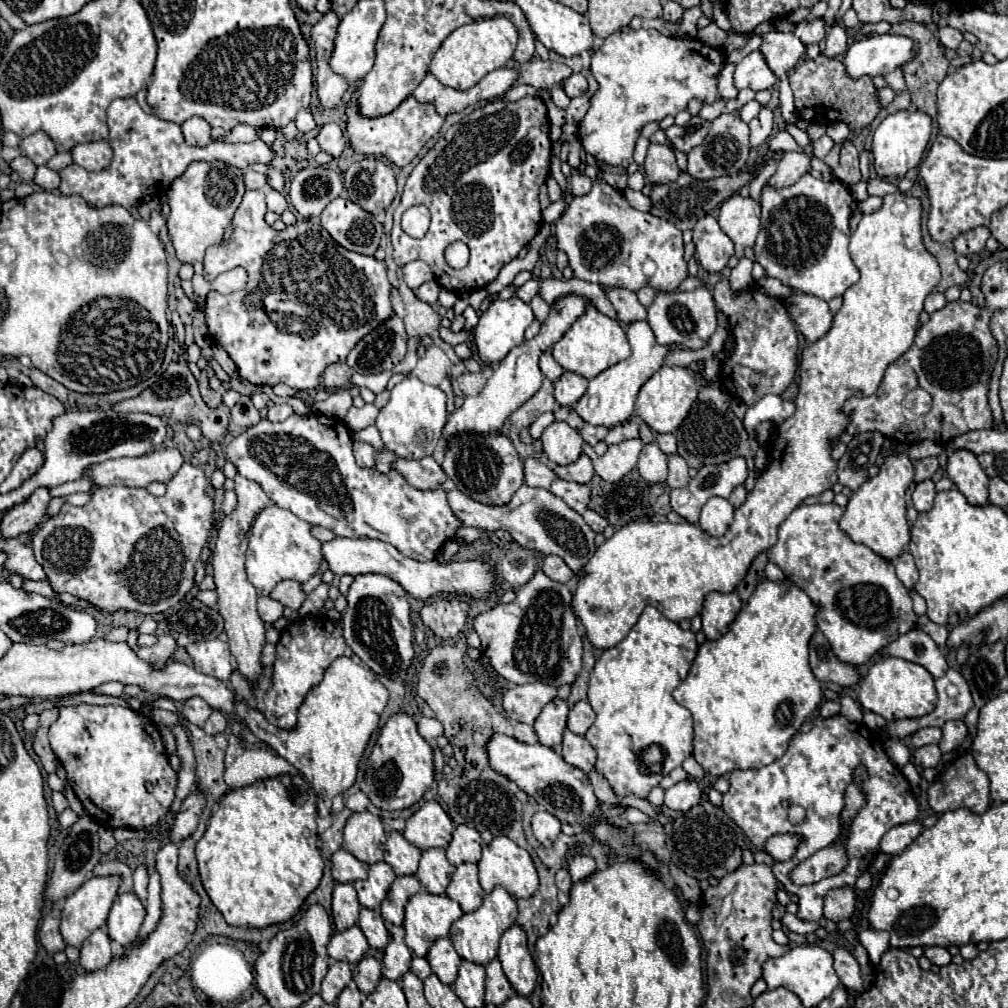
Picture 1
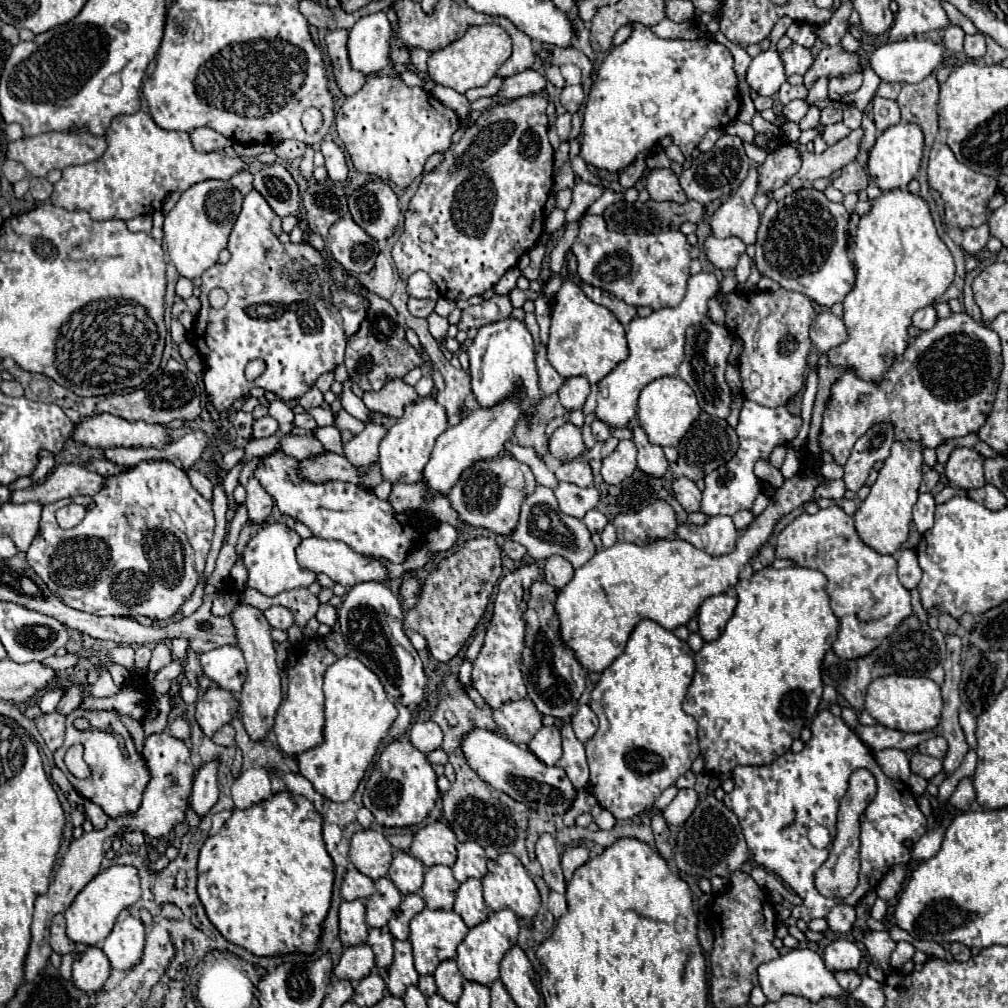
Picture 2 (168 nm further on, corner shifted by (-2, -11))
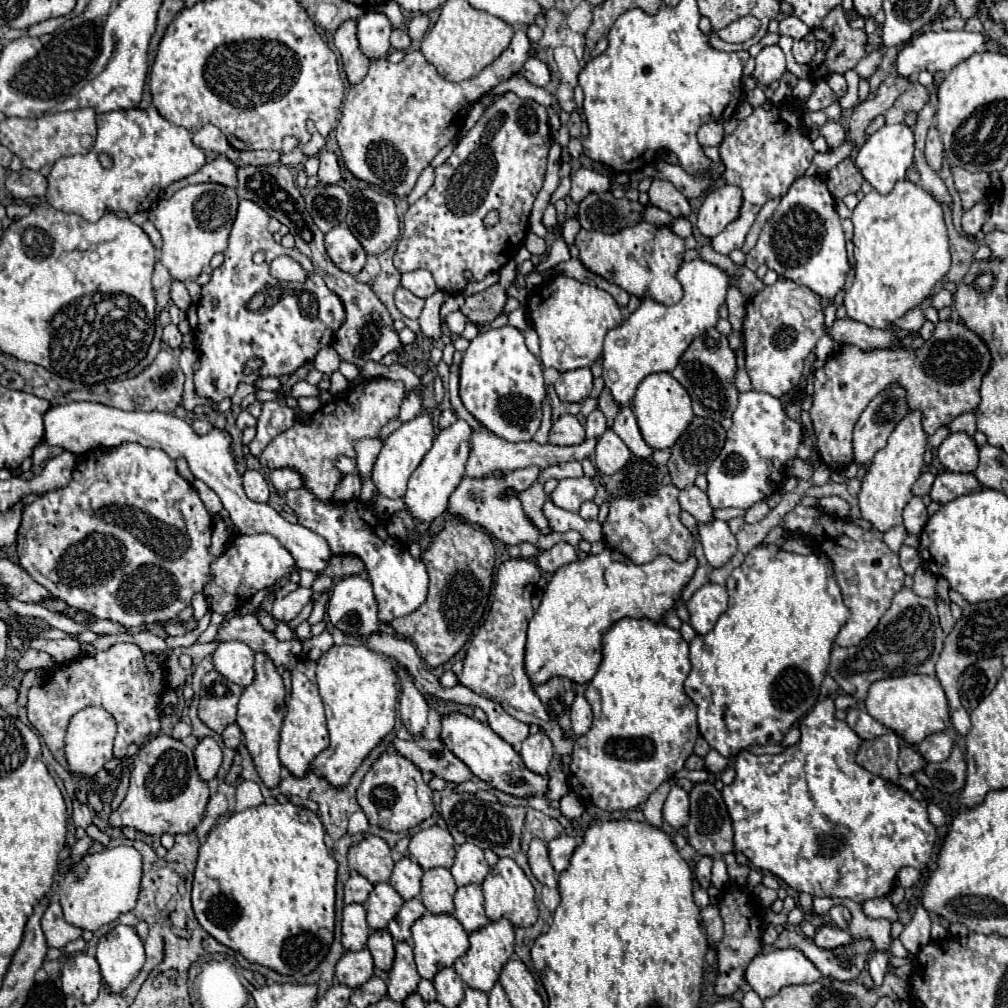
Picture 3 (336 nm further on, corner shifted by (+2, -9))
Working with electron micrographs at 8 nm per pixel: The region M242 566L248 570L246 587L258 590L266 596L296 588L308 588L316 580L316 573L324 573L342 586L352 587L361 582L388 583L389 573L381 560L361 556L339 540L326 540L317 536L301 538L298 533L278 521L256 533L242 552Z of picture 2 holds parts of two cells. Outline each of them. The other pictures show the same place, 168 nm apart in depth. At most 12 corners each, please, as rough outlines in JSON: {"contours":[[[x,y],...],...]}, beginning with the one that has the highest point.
{"contours":[[[278,521],[242,552],[246,587],[266,596],[308,588],[301,537]],[[301,538],[302,568],[348,588],[388,583],[379,558],[339,540]]]}

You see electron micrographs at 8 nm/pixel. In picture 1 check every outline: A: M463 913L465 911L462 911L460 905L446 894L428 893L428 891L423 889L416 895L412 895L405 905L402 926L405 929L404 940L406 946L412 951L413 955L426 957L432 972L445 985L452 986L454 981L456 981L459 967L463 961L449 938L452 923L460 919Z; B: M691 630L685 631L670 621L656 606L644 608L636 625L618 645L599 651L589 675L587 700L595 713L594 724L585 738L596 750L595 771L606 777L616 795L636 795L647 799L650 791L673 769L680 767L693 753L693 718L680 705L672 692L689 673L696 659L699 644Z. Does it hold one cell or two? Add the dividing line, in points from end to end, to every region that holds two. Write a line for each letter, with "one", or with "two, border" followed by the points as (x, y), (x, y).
A: two, border (448, 936), (438, 938), (429, 947), (425, 956)
B: one

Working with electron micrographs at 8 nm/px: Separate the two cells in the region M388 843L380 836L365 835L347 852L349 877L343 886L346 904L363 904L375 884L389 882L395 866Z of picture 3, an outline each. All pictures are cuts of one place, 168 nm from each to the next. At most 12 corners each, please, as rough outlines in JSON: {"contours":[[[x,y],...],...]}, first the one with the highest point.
{"contours":[[[367,834],[348,849],[350,869],[375,885],[395,866],[382,837]],[[349,870],[343,886],[346,904],[363,904],[374,885]]]}

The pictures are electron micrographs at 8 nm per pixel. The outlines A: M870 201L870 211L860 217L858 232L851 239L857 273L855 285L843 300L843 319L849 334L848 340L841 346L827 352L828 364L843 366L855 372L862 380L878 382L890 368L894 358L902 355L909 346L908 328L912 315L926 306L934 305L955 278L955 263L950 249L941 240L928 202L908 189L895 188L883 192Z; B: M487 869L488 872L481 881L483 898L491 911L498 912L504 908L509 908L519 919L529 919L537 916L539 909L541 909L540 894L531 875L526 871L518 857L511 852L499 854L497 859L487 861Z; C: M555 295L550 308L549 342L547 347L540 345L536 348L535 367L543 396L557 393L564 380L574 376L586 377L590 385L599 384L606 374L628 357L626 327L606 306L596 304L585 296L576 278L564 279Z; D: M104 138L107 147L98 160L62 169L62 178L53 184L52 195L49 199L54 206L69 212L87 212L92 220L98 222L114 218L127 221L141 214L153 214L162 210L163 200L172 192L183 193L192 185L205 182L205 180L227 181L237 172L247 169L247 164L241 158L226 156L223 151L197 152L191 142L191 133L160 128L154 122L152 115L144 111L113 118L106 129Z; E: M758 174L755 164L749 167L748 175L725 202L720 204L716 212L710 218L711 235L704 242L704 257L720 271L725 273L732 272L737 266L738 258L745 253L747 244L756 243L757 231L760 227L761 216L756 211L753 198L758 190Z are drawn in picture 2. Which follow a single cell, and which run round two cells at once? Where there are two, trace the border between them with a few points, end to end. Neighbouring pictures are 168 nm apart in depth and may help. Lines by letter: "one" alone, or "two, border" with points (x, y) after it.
A: one
B: one
C: two, border (547, 347), (546, 357), (549, 363), (564, 379)
D: one
E: two, border (711, 235), (720, 238), (736, 235), (746, 245)

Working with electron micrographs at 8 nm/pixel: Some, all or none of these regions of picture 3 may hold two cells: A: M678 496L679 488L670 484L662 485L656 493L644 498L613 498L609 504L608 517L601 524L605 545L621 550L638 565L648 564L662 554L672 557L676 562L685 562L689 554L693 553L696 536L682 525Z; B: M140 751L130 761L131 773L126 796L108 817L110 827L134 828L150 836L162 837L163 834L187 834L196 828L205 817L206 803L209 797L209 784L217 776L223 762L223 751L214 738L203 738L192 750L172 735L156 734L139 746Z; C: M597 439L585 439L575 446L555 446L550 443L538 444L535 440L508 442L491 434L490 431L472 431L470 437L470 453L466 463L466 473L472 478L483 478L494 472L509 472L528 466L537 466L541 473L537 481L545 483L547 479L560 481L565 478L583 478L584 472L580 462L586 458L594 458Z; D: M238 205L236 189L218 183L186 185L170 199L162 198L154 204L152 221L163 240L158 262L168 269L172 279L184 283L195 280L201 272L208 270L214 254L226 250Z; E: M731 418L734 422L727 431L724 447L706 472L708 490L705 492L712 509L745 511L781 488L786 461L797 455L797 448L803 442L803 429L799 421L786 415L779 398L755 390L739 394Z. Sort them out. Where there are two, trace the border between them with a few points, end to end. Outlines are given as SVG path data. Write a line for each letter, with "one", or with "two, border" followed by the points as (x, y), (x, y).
A: one
B: two, border (193, 750), (192, 754), (197, 775), (207, 783)
C: two, border (579, 463), (576, 460), (564, 461), (549, 465), (541, 471)
D: one
E: one

